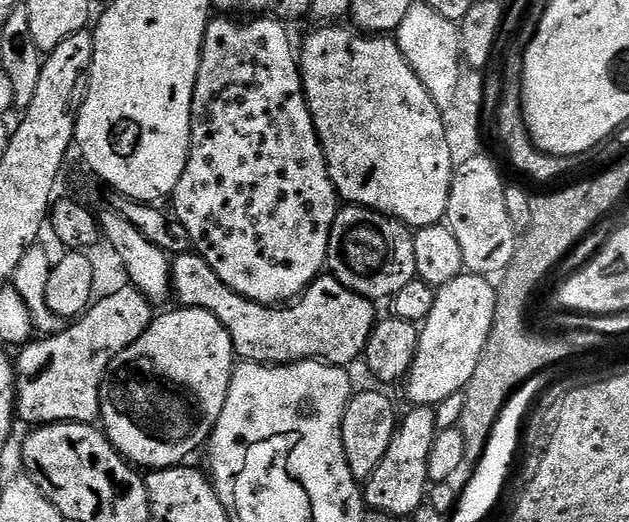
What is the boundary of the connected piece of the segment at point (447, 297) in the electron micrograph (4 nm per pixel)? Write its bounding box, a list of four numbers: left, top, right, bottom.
[405,274,497,406]

